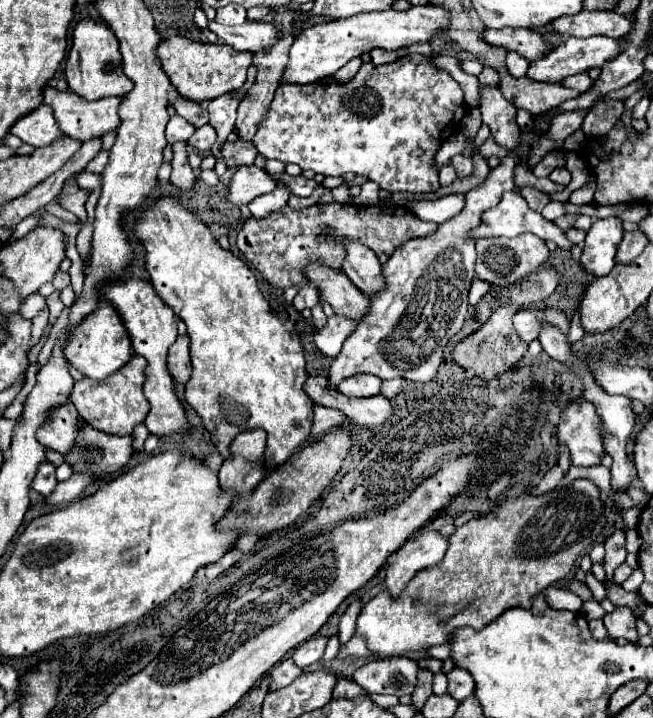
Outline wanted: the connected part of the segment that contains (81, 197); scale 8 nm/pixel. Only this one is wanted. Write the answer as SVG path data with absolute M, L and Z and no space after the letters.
M79 189L79 192L69 196L60 197L60 205L74 213L81 223L85 223L88 219L87 212L85 209L85 201L89 196L90 189Z

